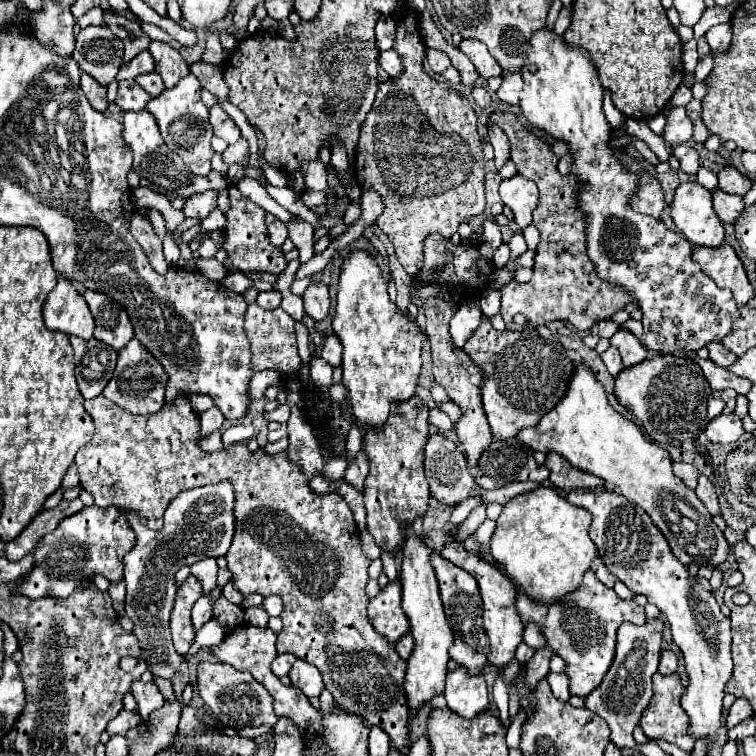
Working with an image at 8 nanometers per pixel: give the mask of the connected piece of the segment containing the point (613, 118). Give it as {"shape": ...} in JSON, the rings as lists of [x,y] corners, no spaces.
{"shape":[[[604,90],[603,111],[612,129],[618,129],[625,122],[626,117],[613,105],[610,93]]]}

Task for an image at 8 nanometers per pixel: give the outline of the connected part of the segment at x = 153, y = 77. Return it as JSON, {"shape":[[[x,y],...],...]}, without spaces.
{"shape":[[[150,72],[150,74],[142,74],[138,78],[134,78],[150,96],[158,96],[166,86],[162,84],[162,78],[158,76],[158,72]]]}

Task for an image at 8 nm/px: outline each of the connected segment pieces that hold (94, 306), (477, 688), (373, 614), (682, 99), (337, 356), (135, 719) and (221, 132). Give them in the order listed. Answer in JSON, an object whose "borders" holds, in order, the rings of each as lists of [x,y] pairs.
{"borders":[[[[86,290],[84,300],[96,320],[94,336],[114,350],[122,350],[124,344],[134,338],[134,328],[126,310],[116,300],[110,300],[106,294],[94,290]]],[[[458,666],[448,672],[446,676],[446,690],[444,690],[448,708],[458,712],[464,718],[474,718],[476,714],[488,708],[488,692],[484,674],[470,676],[466,668]]],[[[394,580],[368,602],[368,618],[372,626],[380,634],[384,634],[390,642],[396,642],[402,634],[410,630],[400,600],[402,600],[402,586],[398,580]]],[[[682,83],[677,88],[676,92],[674,92],[670,102],[674,107],[676,107],[686,106],[690,100],[692,100],[691,89]]],[[[330,334],[330,336],[326,338],[320,356],[322,356],[326,362],[330,362],[332,366],[340,366],[340,362],[342,362],[342,344],[340,344],[338,336]]],[[[122,710],[114,720],[110,720],[106,732],[110,736],[116,736],[116,734],[126,734],[130,726],[136,726],[140,722],[140,716],[136,712],[130,712],[130,710]]],[[[216,104],[210,108],[210,124],[214,128],[214,134],[228,144],[234,144],[240,138],[240,128],[234,124],[234,120]]]]}

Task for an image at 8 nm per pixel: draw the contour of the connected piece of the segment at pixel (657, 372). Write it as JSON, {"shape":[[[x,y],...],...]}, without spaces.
{"shape":[[[654,356],[644,362],[624,368],[618,374],[614,394],[624,404],[636,420],[642,424],[644,432],[654,442],[664,442],[670,446],[680,446],[684,442],[696,440],[698,434],[706,430],[706,424],[722,414],[724,404],[712,396],[712,388],[702,376],[698,364],[686,356]]]}

